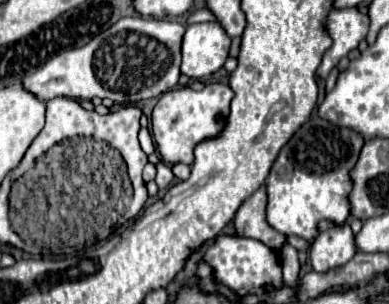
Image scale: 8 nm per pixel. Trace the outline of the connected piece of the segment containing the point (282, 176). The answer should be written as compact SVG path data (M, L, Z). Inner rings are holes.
M310 117L280 149L270 169L266 209L268 223L284 235L298 235L306 241L312 241L318 235L318 223L324 219L334 225L344 225L350 217L348 195L354 185L350 171L356 167L362 147L364 137L358 131L338 127L322 117Z

